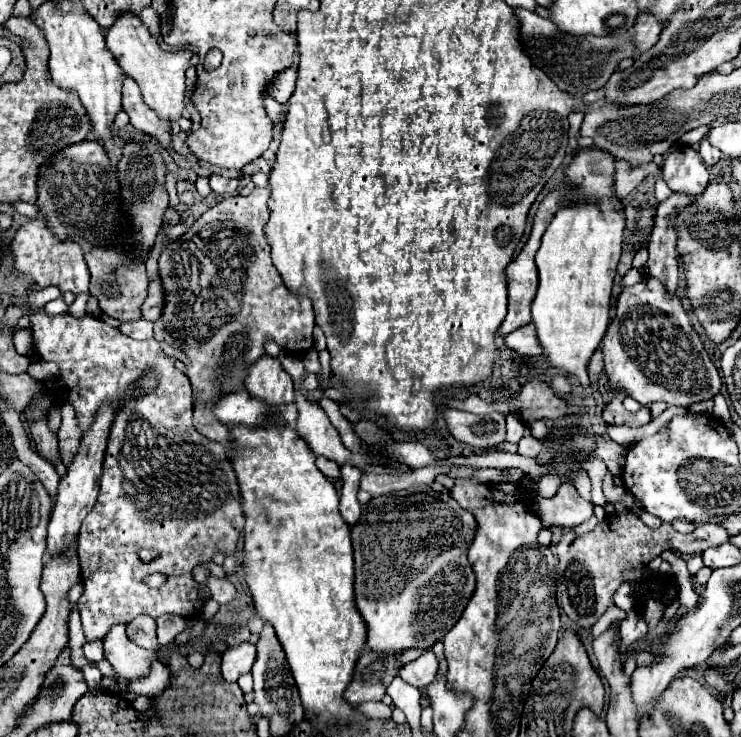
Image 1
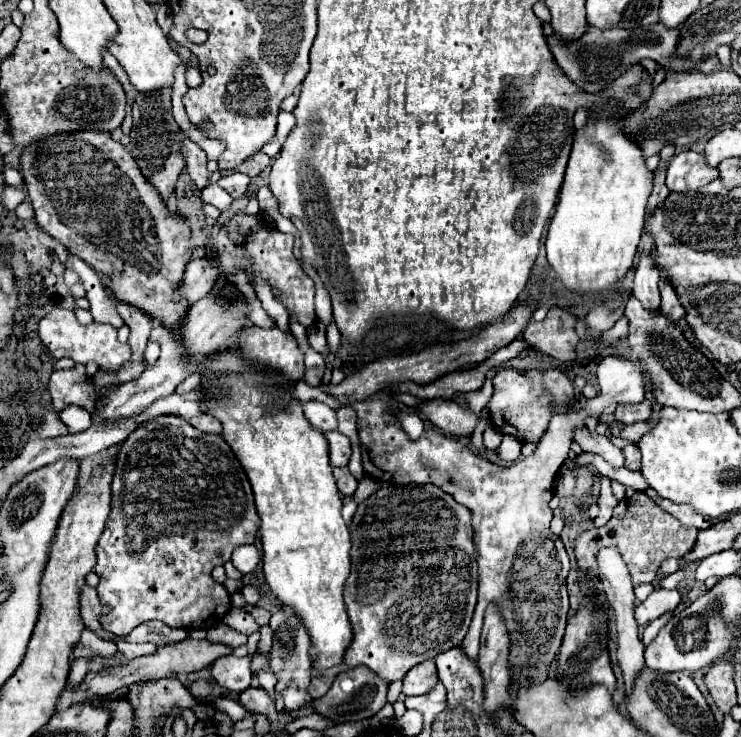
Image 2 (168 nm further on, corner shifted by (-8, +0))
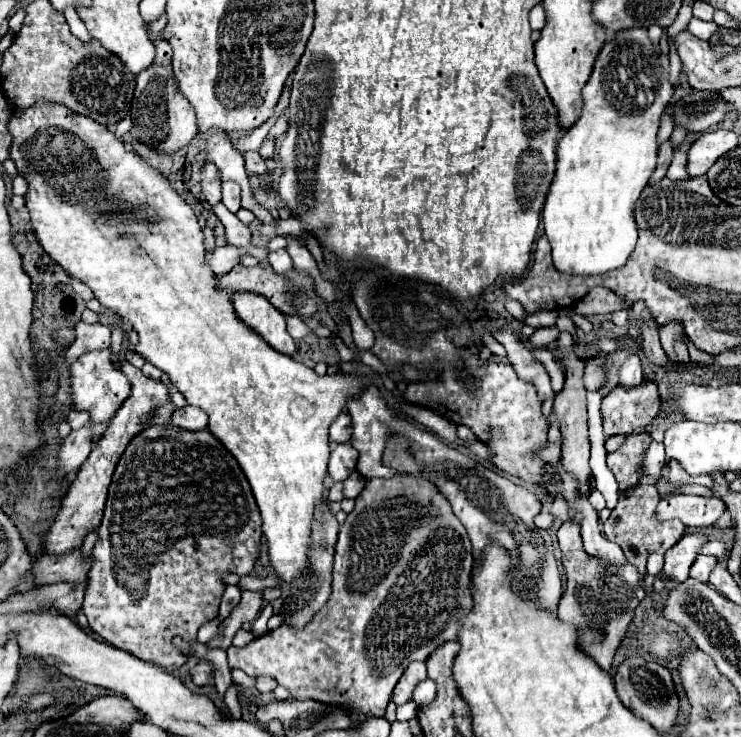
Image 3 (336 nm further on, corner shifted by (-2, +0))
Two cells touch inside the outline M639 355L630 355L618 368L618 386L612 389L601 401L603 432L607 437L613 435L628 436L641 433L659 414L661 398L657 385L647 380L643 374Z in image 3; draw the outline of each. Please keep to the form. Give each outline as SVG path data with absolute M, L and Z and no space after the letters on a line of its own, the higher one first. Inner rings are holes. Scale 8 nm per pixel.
M630 355L618 368L618 386L623 389L633 390L642 384L645 375L643 374L639 355Z
M647 378L633 390L617 386L601 401L604 434L611 437L644 432L659 414L660 403L657 385Z

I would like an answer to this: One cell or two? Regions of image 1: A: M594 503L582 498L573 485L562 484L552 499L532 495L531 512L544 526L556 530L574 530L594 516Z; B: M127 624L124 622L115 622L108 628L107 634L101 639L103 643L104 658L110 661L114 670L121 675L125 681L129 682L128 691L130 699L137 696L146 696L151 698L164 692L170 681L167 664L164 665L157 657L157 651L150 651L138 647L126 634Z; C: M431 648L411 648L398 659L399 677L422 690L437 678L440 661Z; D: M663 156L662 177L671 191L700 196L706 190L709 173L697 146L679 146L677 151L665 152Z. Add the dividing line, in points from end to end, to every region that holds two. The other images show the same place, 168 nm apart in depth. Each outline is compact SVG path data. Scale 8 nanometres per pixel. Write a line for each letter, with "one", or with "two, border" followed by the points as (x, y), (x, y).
A: one
B: two, border (157, 657), (149, 664), (147, 672), (143, 677), (135, 678), (129, 682)
C: two, border (427, 649), (413, 660), (407, 662), (401, 669)
D: one

